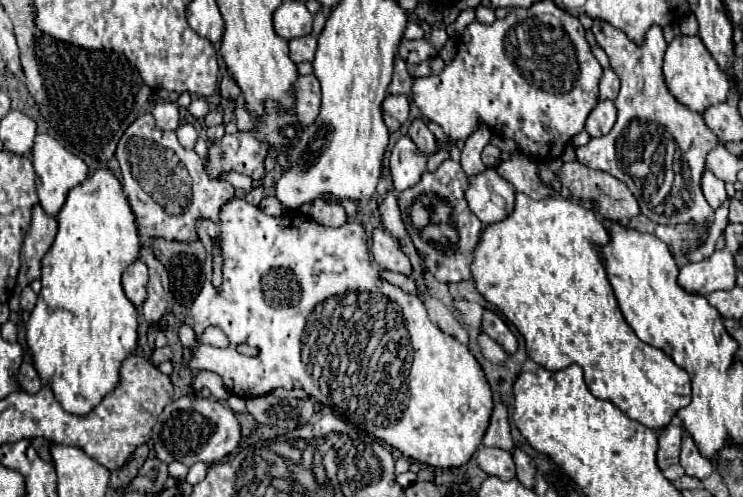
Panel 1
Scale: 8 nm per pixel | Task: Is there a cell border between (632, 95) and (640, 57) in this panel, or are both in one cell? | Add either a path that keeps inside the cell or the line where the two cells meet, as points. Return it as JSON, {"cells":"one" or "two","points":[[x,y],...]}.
{"cells":"one","points":[[629,72]]}

